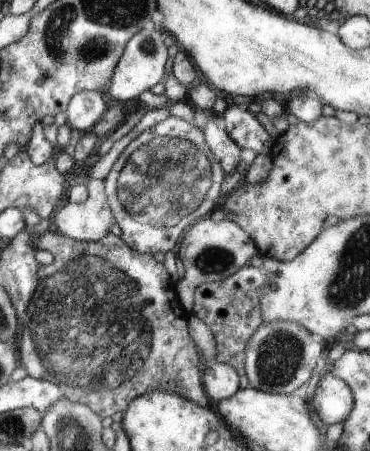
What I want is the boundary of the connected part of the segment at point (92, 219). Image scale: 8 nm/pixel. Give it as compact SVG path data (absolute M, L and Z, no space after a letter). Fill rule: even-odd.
M92 179L87 183L88 198L81 203L67 202L54 212L56 231L74 240L94 242L110 232L114 214L110 210L103 180Z

